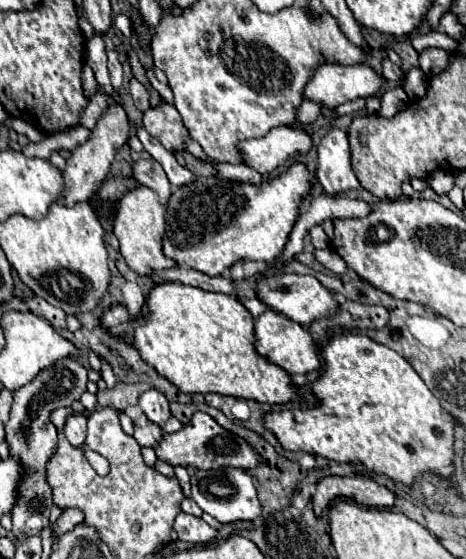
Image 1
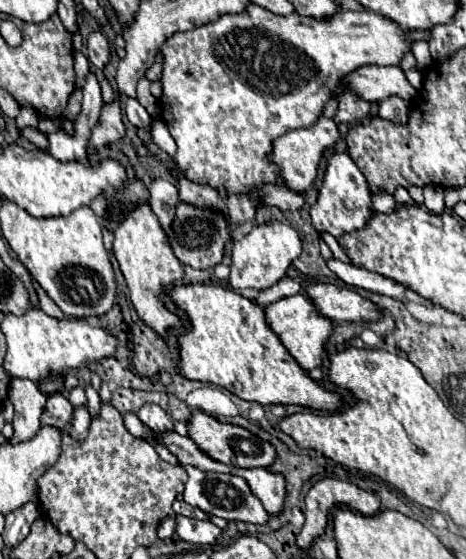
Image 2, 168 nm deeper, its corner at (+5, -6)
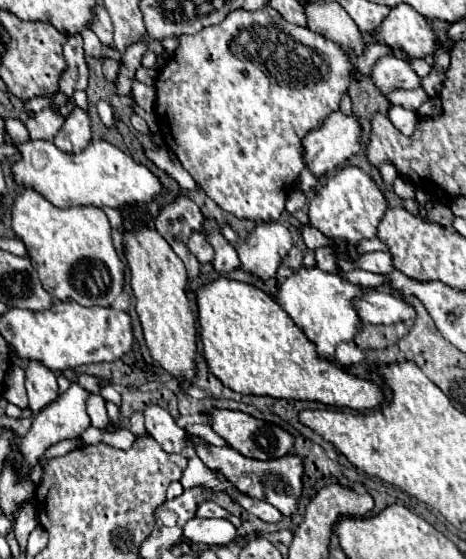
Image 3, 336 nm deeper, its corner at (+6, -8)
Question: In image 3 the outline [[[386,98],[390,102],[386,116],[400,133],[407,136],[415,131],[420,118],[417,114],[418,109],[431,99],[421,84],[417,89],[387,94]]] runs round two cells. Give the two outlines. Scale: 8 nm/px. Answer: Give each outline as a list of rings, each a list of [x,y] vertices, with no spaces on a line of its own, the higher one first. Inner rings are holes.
[[[421,84],[417,89],[387,94],[386,98],[391,105],[400,105],[400,107],[414,112],[417,112],[418,109],[421,108],[422,104],[431,99]]]
[[[391,105],[388,109],[386,116],[390,119],[390,122],[400,133],[403,135],[411,135],[415,131],[416,123],[419,121],[417,112],[404,109],[400,105]]]

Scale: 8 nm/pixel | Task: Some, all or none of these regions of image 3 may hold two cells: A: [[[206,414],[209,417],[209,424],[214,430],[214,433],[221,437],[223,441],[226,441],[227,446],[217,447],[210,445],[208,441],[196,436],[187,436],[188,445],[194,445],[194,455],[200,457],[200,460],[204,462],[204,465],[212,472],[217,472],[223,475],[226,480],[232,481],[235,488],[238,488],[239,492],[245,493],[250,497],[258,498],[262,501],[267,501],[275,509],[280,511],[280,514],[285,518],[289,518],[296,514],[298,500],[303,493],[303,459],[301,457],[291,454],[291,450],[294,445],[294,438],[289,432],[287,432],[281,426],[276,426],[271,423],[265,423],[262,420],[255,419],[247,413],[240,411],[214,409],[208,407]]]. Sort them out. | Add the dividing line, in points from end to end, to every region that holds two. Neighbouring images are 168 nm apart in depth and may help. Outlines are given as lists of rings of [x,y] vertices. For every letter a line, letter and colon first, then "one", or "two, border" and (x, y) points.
A: two, border (226, 446), (257, 460), (268, 460), (284, 454), (290, 454)

